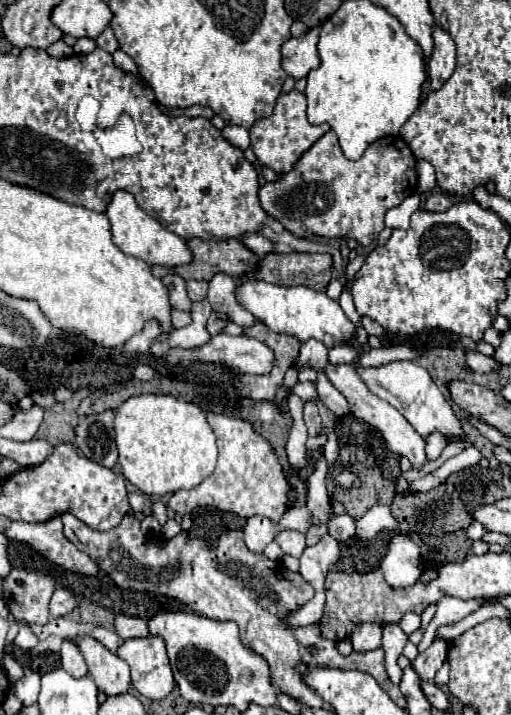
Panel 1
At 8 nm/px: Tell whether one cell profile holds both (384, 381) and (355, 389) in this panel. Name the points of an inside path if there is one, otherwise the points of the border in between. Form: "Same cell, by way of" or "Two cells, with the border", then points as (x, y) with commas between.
Two cells, with the border (355, 368), (359, 378), (367, 385), (367, 388), (375, 396), (396, 408), (407, 419), (407, 422), (424, 437)

